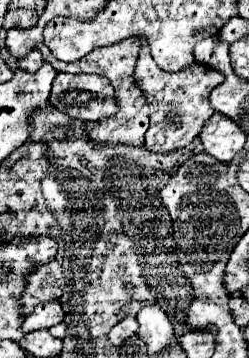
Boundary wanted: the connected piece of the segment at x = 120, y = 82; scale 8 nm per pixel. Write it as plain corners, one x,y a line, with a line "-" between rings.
126,38
112,46
100,48
100,52
90,52
74,64
62,64
58,60
52,62
52,64
56,64
56,68
54,68
56,72
100,74
100,76
106,76
110,80
110,84
114,86
114,98
116,98
120,110
108,118
102,118
102,120
90,124
90,128
86,128
88,140
92,140
96,144
130,144
130,146
144,144
144,134
148,130
148,106
146,106
146,98
142,98
142,92
138,88
134,88
134,66
136,66
138,54
140,54
140,40

